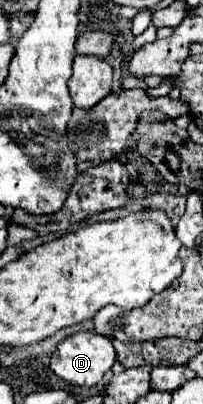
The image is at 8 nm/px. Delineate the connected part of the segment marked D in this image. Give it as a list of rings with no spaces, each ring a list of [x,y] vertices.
[[[79,331],[57,345],[57,353],[51,357],[51,371],[63,381],[79,387],[93,387],[101,381],[105,371],[115,363],[115,349],[111,339],[97,335],[93,331]]]

